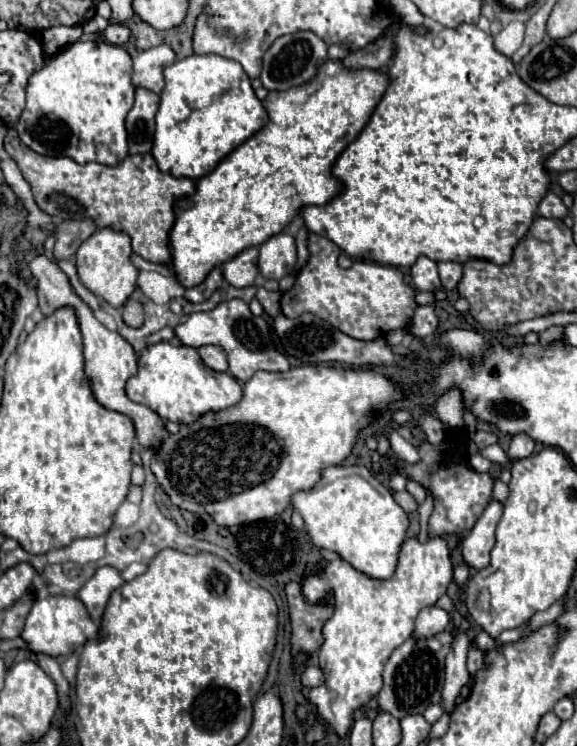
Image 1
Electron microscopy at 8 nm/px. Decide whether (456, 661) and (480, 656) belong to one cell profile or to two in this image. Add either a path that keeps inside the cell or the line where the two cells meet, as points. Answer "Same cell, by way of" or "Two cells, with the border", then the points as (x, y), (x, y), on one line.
Two cells, with the border (471, 646), (467, 656), (467, 669), (469, 669), (469, 672), (471, 673), (472, 677)

